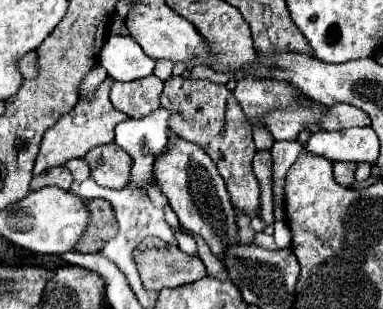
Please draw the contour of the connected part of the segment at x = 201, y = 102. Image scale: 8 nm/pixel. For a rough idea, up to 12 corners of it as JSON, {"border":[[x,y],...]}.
{"border":[[171,76],[169,128],[217,164],[251,218],[259,182],[249,118],[225,84]]}

